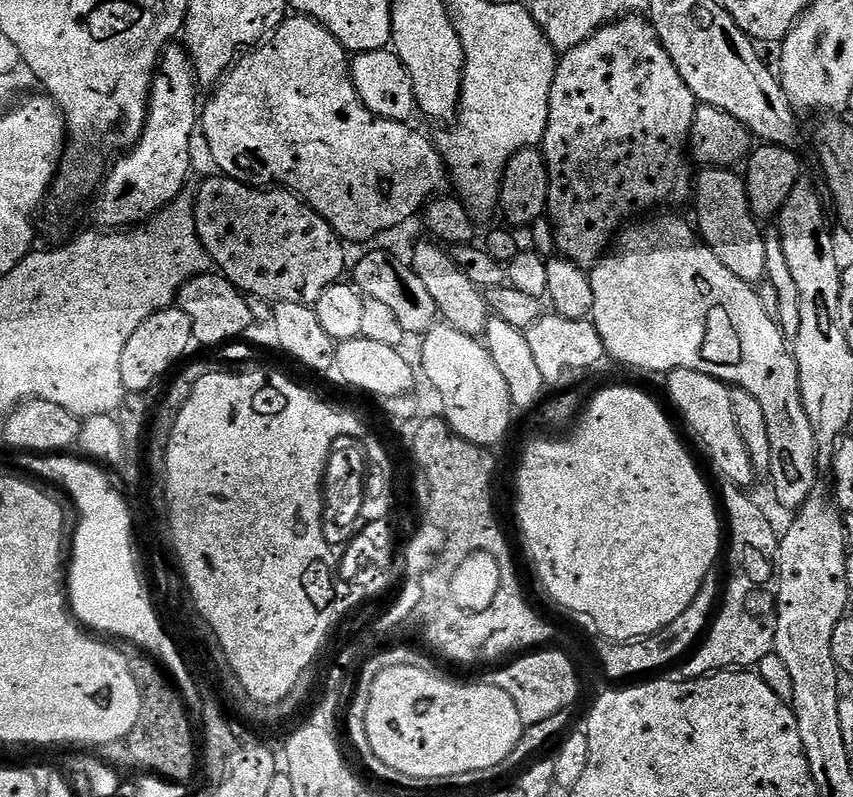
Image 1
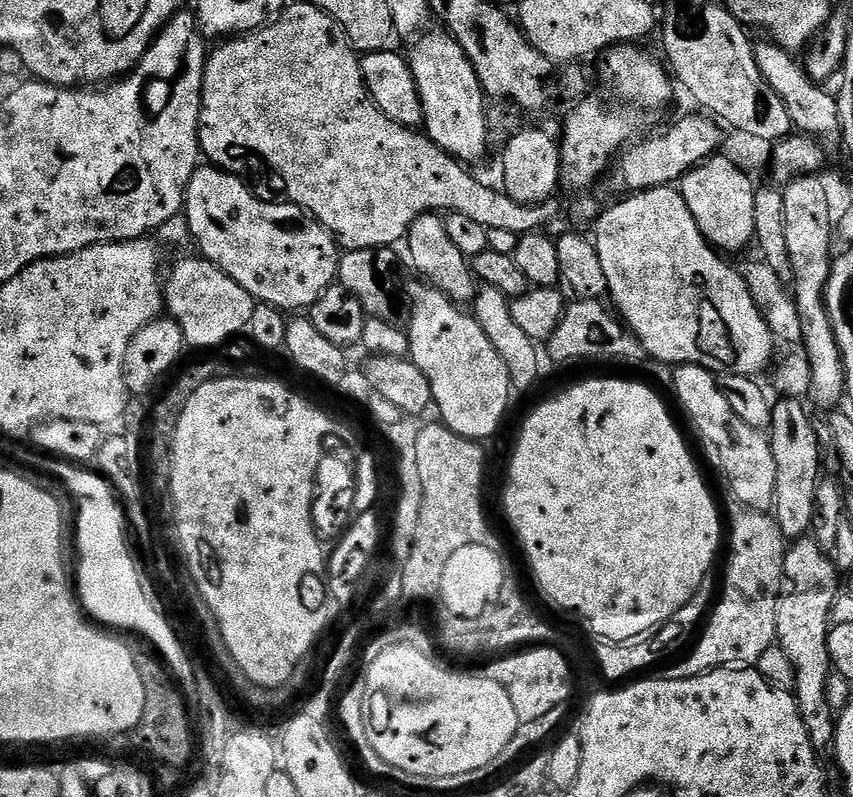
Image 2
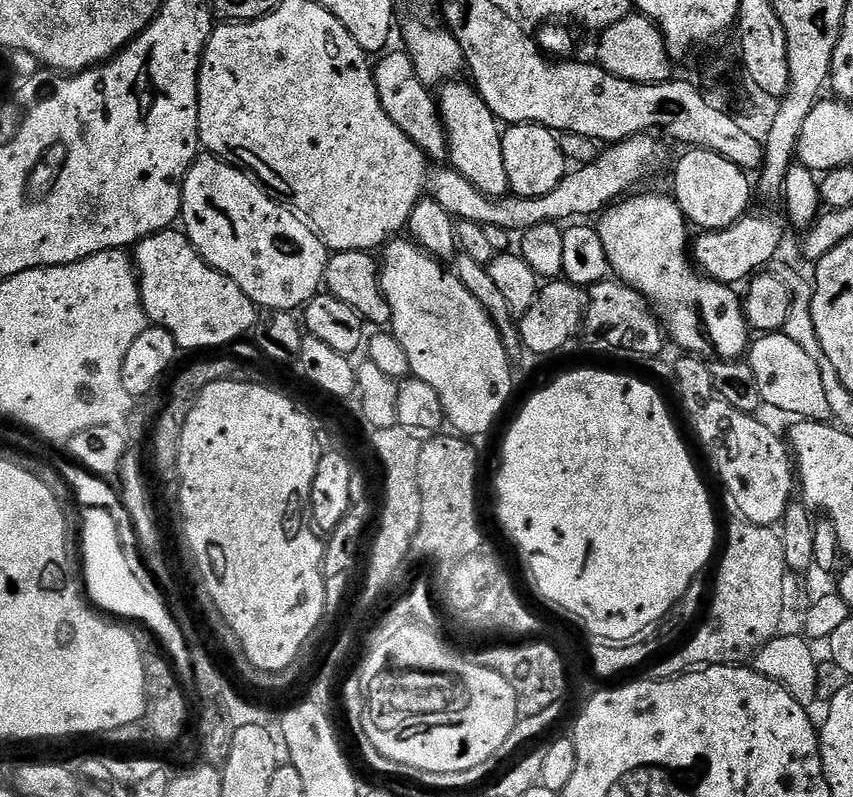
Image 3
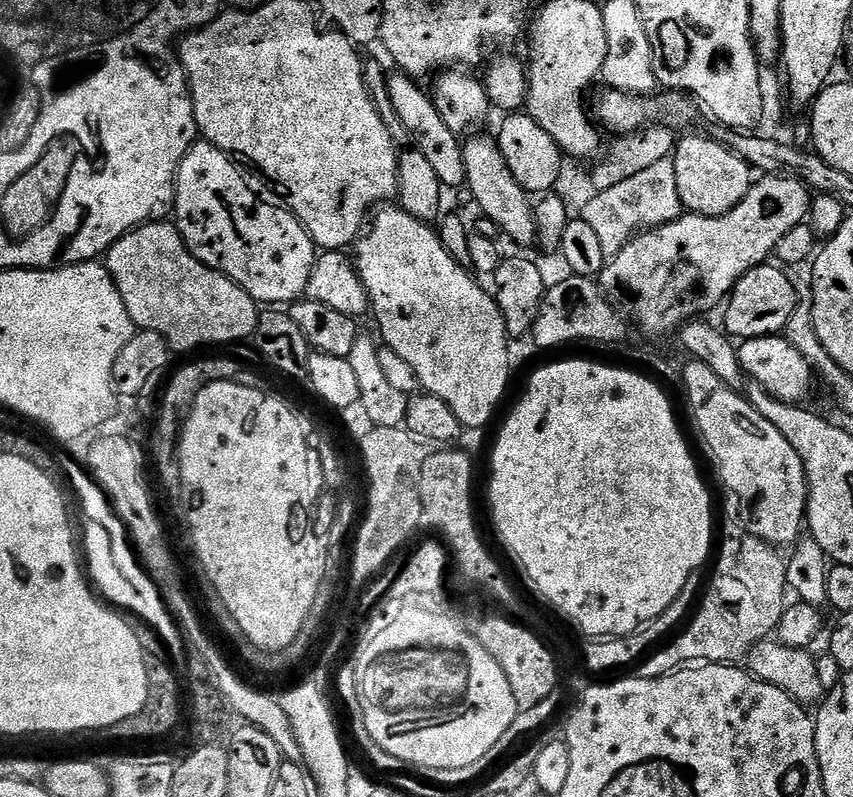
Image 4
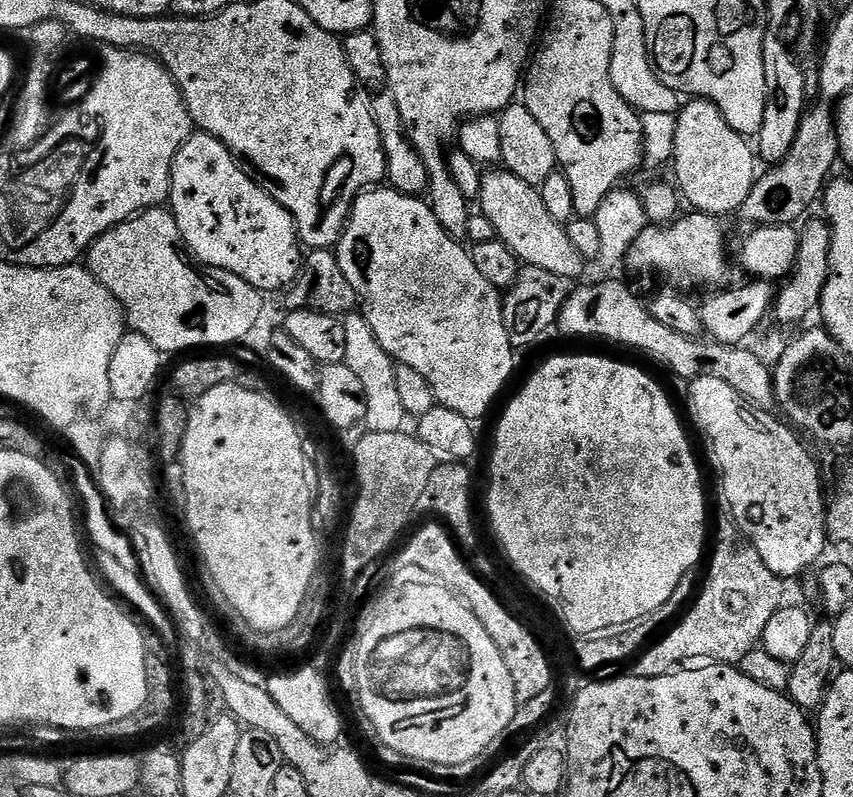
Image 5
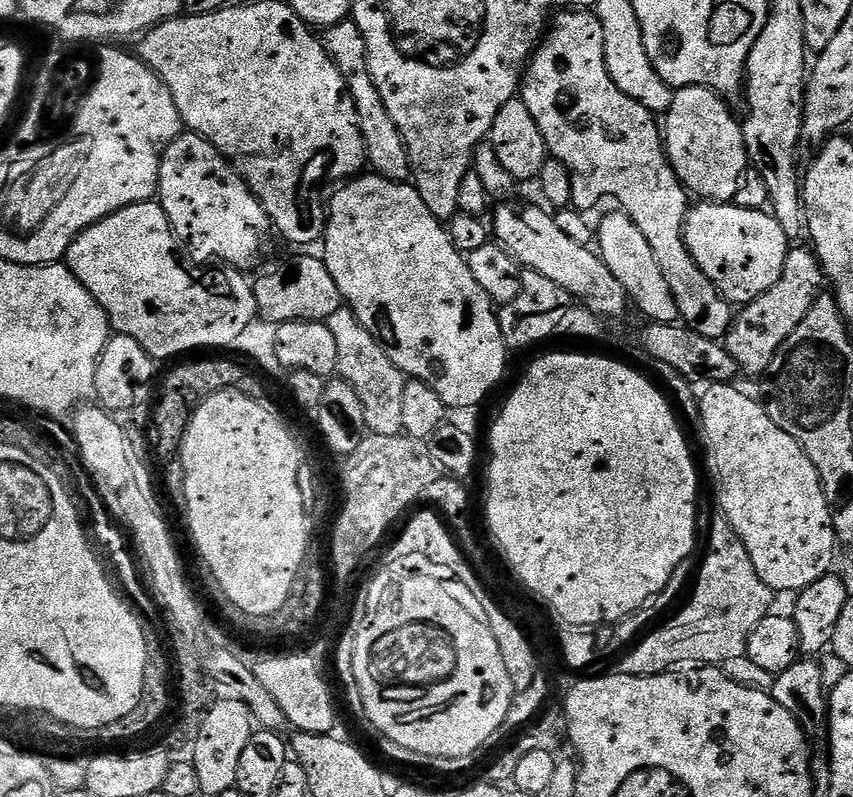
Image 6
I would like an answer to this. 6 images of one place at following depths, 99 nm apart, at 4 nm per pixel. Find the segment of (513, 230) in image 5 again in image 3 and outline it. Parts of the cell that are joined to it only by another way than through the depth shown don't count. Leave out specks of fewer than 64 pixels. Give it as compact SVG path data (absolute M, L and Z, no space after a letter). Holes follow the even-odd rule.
M453 78L443 85L438 92L438 107L440 121L444 123L444 129L448 135L448 160L451 167L456 169L470 186L474 186L482 194L493 198L504 198L509 195L510 189L506 178L506 162L502 159L502 124L496 119L496 115L486 106L486 102L476 93L475 87L463 79Z

